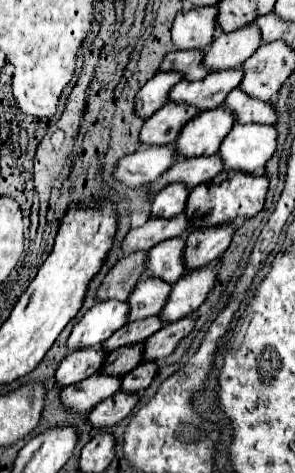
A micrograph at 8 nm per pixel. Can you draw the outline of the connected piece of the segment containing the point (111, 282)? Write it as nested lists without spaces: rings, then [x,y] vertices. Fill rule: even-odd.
[[[133,252],[131,256],[123,256],[103,278],[103,282],[97,288],[97,300],[121,300],[125,302],[137,282],[137,278],[143,272],[147,254],[145,252]]]

